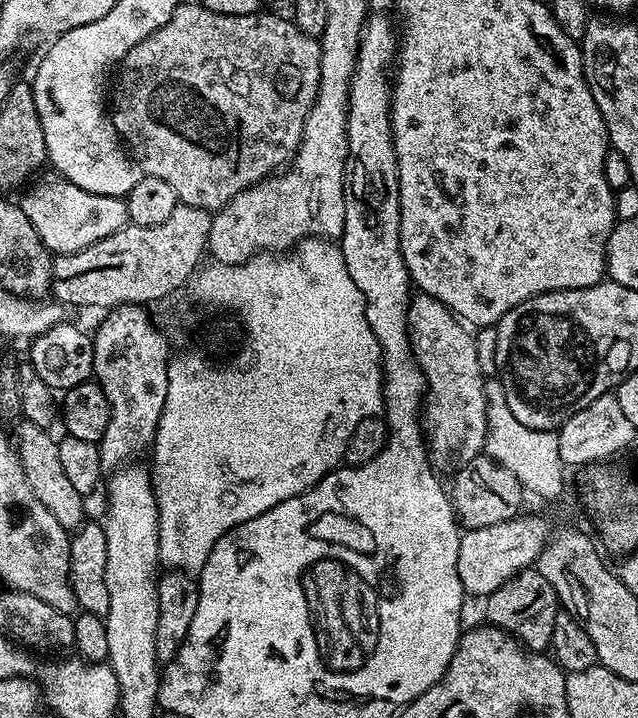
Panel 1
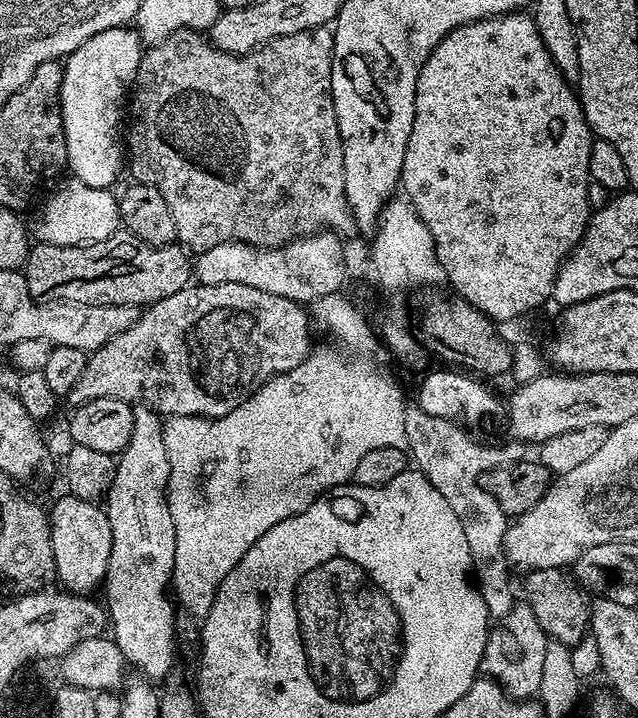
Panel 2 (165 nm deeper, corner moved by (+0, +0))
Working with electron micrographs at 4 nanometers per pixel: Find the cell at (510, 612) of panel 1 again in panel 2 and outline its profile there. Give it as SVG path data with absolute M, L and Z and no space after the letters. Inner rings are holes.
M513 603L512 608L499 621L500 624L489 631L486 638L486 650L482 654L482 662L480 663L483 675L491 678L504 689L504 693L514 700L531 701L533 697L539 693L542 686L542 662L546 658L546 646L549 638L542 630L542 626L538 626L538 618L534 618L534 610L530 610L527 603Z

